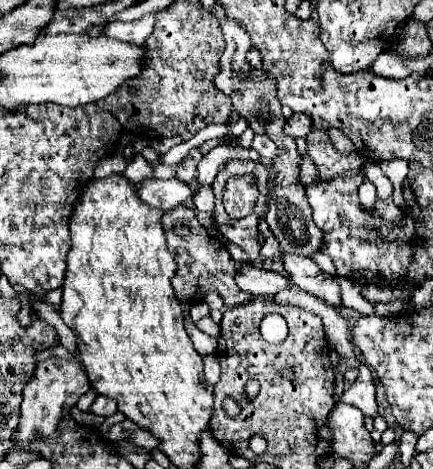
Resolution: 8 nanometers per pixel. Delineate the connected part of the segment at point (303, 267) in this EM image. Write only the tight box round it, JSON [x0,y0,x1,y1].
[283,254,341,306]

